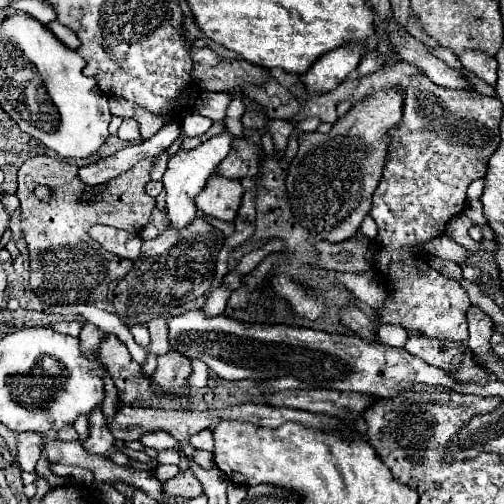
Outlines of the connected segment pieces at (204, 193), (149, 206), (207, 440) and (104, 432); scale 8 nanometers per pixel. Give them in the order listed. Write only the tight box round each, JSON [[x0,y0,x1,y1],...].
[[196,175,244,221],[17,155,156,305],[190,429,214,452],[84,411,114,455]]

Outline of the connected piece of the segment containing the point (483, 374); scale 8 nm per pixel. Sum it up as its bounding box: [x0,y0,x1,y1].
[450,355,492,383]

